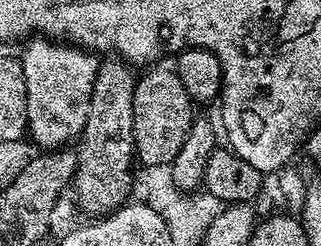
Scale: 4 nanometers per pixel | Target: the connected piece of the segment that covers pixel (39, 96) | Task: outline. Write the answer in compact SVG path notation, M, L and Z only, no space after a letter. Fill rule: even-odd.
M36 35L22 52L26 75L26 111L29 138L33 137L44 151L55 151L75 142L86 127L91 92L98 61L91 52L78 45Z

